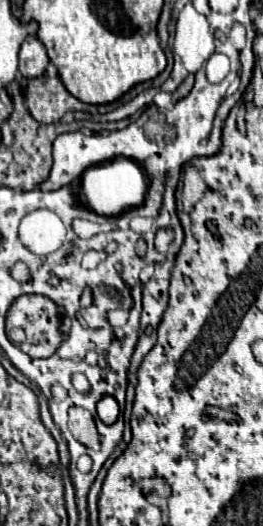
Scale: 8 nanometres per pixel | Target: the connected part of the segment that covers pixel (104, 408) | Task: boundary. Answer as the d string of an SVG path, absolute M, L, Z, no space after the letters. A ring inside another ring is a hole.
M105 394L101 396L101 400L97 402L97 416L105 422L105 424L113 424L117 420L119 414L119 404L117 400L113 400L113 396Z

